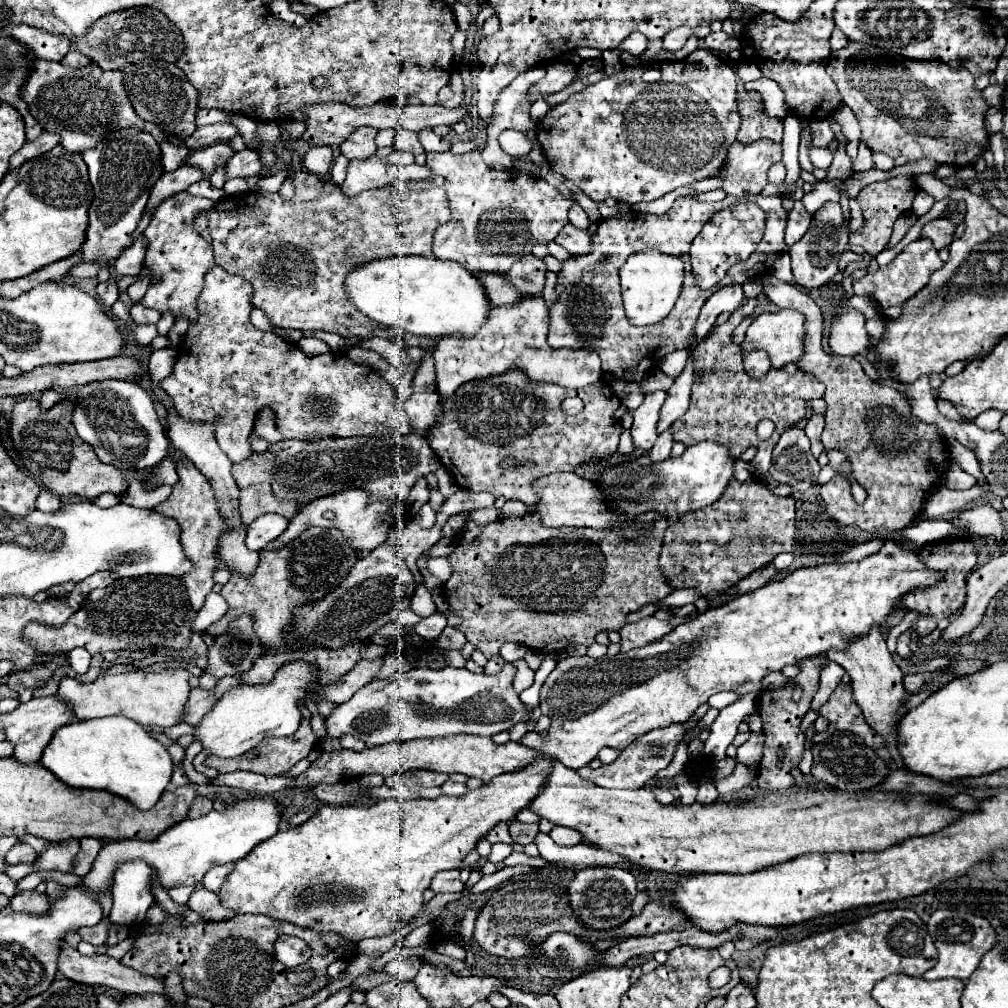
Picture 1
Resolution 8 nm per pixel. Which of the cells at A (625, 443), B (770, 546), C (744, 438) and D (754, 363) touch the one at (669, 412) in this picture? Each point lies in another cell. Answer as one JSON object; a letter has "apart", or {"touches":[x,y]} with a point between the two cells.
{"A":"apart","B":"apart","C":{"touches":[690,391]},"D":"apart"}

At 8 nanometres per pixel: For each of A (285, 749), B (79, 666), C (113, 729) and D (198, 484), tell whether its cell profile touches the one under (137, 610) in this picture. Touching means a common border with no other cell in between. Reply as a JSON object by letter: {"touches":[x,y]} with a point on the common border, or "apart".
{"A":"apart","B":{"touches":[80,647]},"C":"apart","D":{"touches":[188,596]}}

